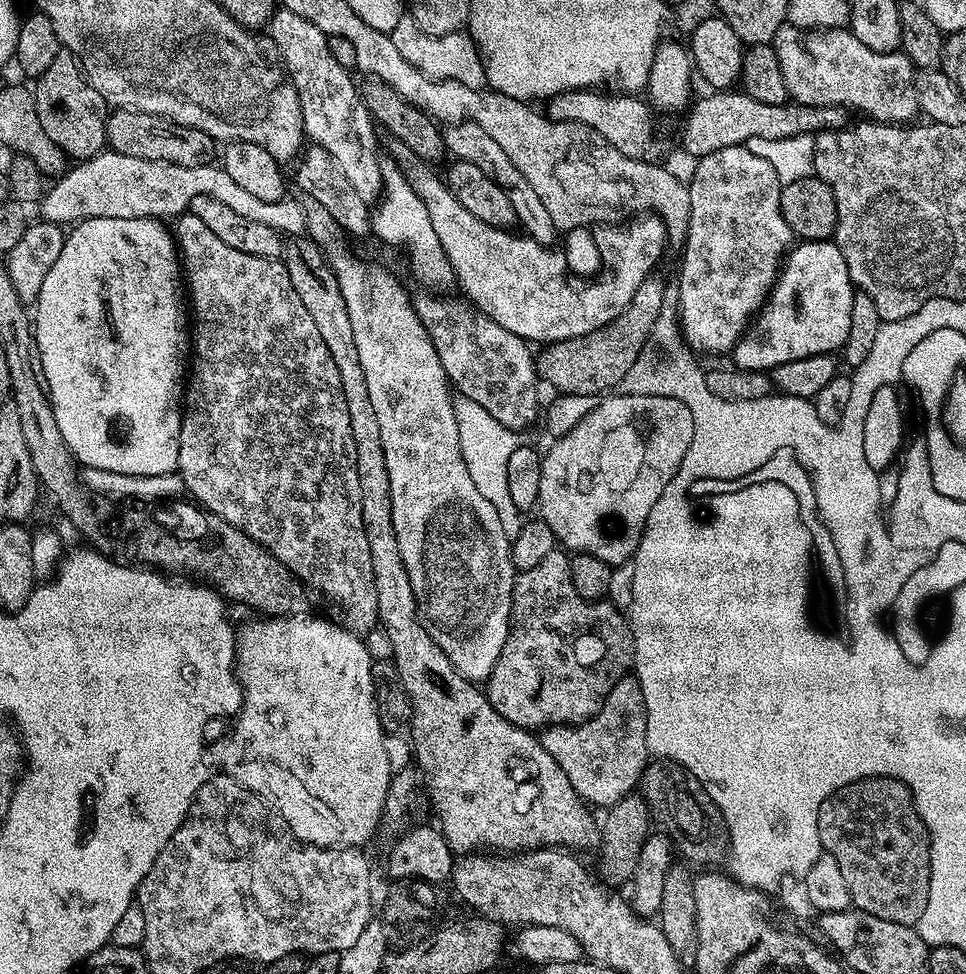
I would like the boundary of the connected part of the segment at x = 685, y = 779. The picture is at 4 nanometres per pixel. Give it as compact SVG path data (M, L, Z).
M652 762L649 763L639 780L638 792L644 797L648 804L648 811L651 819L656 820L661 829L665 833L672 834L676 828L675 843L678 845L678 852L685 856L688 860L693 860L696 864L704 864L700 866L716 866L720 859L727 857L730 852L728 843L728 827L722 818L722 814L718 810L715 799L707 796L703 788L696 783L695 780L689 778L690 773L681 766L681 764L673 764L671 762Z

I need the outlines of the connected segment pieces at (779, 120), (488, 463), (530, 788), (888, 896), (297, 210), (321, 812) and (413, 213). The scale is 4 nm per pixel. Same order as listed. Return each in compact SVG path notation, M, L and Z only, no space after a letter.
M712 90L707 94L709 96L702 97L700 101L697 99L683 117L684 148L692 158L714 154L714 150L722 150L726 146L745 145L750 138L786 139L794 135L813 135L825 130L839 130L849 123L849 113L838 106L758 102L743 90Z
M460 396L455 401L456 421L458 422L458 442L462 446L462 458L466 462L466 470L470 470L470 478L474 478L474 486L482 490L494 510L502 518L502 532L505 537L515 538L522 525L522 514L510 499L510 485L506 482L506 466L510 463L510 454L522 446L521 433L507 428L493 418L478 402Z
M310 238L301 239L299 244L300 248L289 247L287 249L282 263L290 274L290 282L294 285L294 290L298 293L302 306L306 306L306 311L310 313L310 319L314 321L314 326L318 326L318 335L322 337L322 342L326 342L326 350L330 350L330 358L334 358L334 366L338 366L338 378L342 378L342 398L346 398L346 410L350 414L350 430L354 434L358 482L362 490L362 514L364 515L364 525L366 526L366 538L370 542L370 562L374 565L374 588L378 590L378 612L380 614L378 624L381 629L384 627L384 636L388 639L389 646L392 647L393 661L391 660L391 663L396 669L396 676L400 680L400 684L406 690L406 694L412 703L410 733L412 732L412 748L416 751L417 765L415 764L415 767L422 777L422 788L428 791L428 796L432 799L432 808L436 811L437 821L435 820L435 823L438 825L440 833L446 838L446 842L452 848L453 853L456 854L476 854L481 850L496 850L492 848L501 848L504 851L501 853L504 854L519 854L525 850L538 848L558 848L561 850L577 850L576 848L595 849L600 842L597 817L596 820L592 817L593 809L575 792L569 778L562 772L562 767L558 766L558 762L550 756L543 748L541 741L529 729L519 728L510 722L506 722L506 718L502 718L502 714L498 714L498 710L494 710L494 706L490 706L487 695L481 689L479 692L476 689L479 687L473 681L462 678L462 674L458 674L458 670L454 670L450 658L446 658L446 654L442 654L442 650L438 650L438 644L430 638L430 634L426 634L426 630L422 626L420 611L414 598L414 586L410 584L410 574L406 574L406 562L402 562L402 554L398 550L398 538L394 534L390 478L386 474L386 454L382 450L382 430L378 430L378 418L374 415L374 406L370 402L370 389L366 387L366 374L362 371L362 361L358 359L358 346L354 346L354 329L350 327L350 314L346 314L346 302L342 298L342 290L338 286L338 278L332 272L332 265L325 251Z
M870 776L839 788L820 804L818 810L820 848L829 852L842 869L850 890L852 908L886 918L886 922L919 925L922 910L930 898L930 846L928 831L916 809L908 787L889 776Z
M101 150L89 160L73 163L53 184L56 185L53 188L51 185L38 201L38 209L40 208L41 212L39 215L52 224L61 226L75 226L92 216L163 221L164 216L175 218L187 213L194 198L205 196L218 198L218 202L242 214L242 218L250 218L250 222L262 222L263 225L270 226L270 230L285 237L300 238L306 232L306 208L303 203L300 205L291 198L264 202L255 194L248 193L243 186L238 186L238 182L234 182L234 178L226 174L224 167L215 163L174 166L161 160L130 158L130 154Z
M312 615L252 618L256 620L250 621L244 629L239 629L236 637L235 673L240 678L240 687L244 689L244 704L234 720L236 729L228 740L228 757L224 760L223 771L271 805L302 843L313 844L319 848L360 848L375 834L376 827L380 824L380 815L385 815L384 803L394 771L394 765L388 761L388 748L384 745L386 734L382 730L376 709L372 656L368 653L367 646L360 641L363 639L357 633L349 632L343 623L331 624L328 620L319 620Z
M385 163L382 168L382 195L371 213L371 231L380 236L393 236L398 243L404 244L408 251L408 260L412 263L412 272L425 284L428 290L444 290L453 283L452 267L438 242L438 234L434 234L434 226L430 223L430 214L426 214L426 206L422 198L410 186L404 169L395 163Z

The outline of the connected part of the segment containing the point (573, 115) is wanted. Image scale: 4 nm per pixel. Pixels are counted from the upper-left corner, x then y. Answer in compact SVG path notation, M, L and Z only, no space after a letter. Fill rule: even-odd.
M604 90L560 92L547 101L546 115L549 120L582 122L582 126L598 130L598 134L602 134L602 138L606 138L606 142L610 142L614 150L622 150L626 158L652 160L656 152L656 120L652 117L654 109L651 103L636 94L607 96L600 91Z

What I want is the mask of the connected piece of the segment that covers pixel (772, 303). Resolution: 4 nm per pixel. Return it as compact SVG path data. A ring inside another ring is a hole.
M806 240L797 243L795 247L789 251L781 267L780 275L776 277L776 285L772 287L772 293L768 296L768 299L764 301L764 306L755 317L754 323L749 326L744 332L744 335L733 344L730 353L731 363L742 370L771 373L772 369L782 366L782 362L790 362L794 358L810 358L814 354L826 354L827 352L833 354L839 353L846 342L846 334L850 334L850 306L852 305L853 295L854 285L850 274L846 270L846 258L842 258L842 250L838 245L832 240Z

